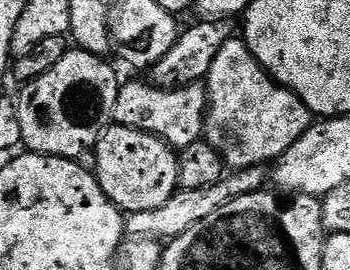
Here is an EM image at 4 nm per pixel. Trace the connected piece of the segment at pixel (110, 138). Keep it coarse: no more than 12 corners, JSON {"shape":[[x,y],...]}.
{"shape":[[112,123],[93,172],[124,214],[153,211],[179,189],[176,150]]}

